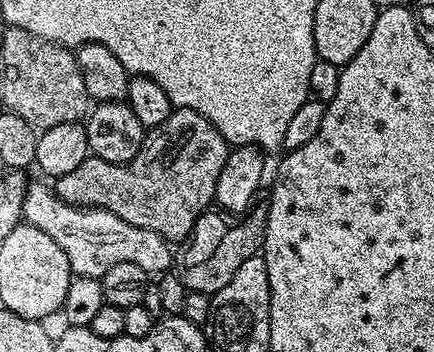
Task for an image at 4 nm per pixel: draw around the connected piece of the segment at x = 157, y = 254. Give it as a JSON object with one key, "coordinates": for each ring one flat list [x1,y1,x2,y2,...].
{"coordinates":[[31,182,27,186,22,217,29,226,40,229,40,233,48,233,48,237,52,237,52,241,64,249,74,275,101,279,108,269,112,269,112,265,121,263,140,265,140,269,147,273,166,273,171,270,171,244,162,236,155,231,128,225,128,221,120,221,120,217,99,207,73,207,71,203,58,198,49,182]]}

